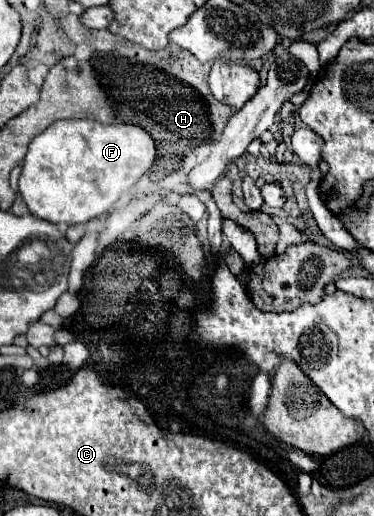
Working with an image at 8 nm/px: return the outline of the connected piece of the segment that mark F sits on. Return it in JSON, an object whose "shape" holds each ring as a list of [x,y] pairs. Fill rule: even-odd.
{"shape":[[[63,119],[49,125],[43,133],[39,133],[25,155],[23,173],[19,179],[19,193],[25,199],[29,211],[39,219],[49,223],[87,223],[91,219],[99,219],[111,213],[111,209],[125,197],[133,185],[153,167],[157,159],[157,143],[155,139],[137,125],[129,123],[99,123],[93,119]]]}

